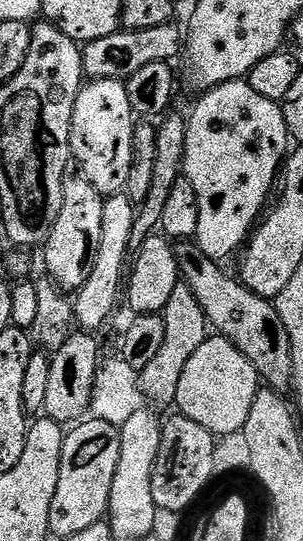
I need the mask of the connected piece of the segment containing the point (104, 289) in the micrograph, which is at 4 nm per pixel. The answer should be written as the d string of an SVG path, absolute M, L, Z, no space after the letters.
M125 192L114 193L104 200L104 211L100 219L100 243L92 253L90 274L87 275L85 283L76 290L76 296L72 301L74 320L83 330L98 331L98 328L113 315L118 301L120 305L120 294L124 289L124 259L126 255L128 257L135 212L136 207L126 198Z

